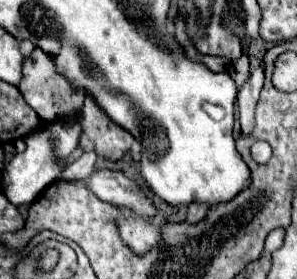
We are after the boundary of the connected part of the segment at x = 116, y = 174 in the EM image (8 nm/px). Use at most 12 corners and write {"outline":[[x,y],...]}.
{"outline":[[93,171],[85,181],[101,201],[145,217],[155,203],[121,171]]}

